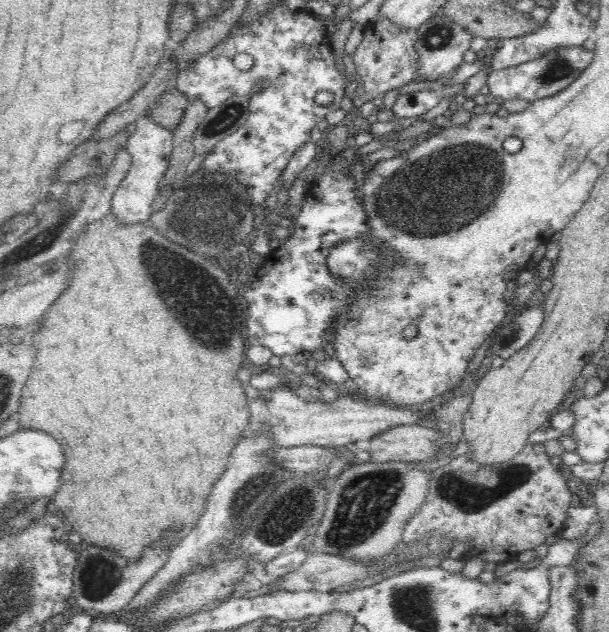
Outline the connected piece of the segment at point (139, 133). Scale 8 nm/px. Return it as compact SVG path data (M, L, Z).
M145 114L136 121L136 128L125 143L125 150L132 156L132 165L126 177L118 184L113 193L111 211L118 222L148 223L152 213L152 201L158 195L160 183L168 169L172 155L173 131L164 126L158 126Z

